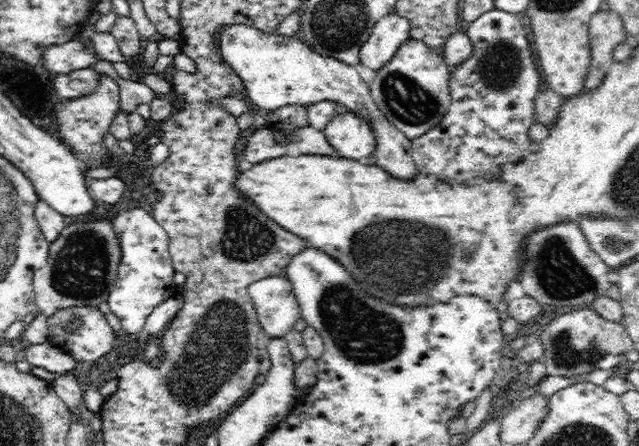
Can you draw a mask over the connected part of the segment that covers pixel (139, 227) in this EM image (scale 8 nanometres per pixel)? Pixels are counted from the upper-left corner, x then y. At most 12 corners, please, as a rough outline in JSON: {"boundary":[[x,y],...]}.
{"boundary":[[119,212],[122,256],[106,302],[127,334],[174,290],[169,236]]}

